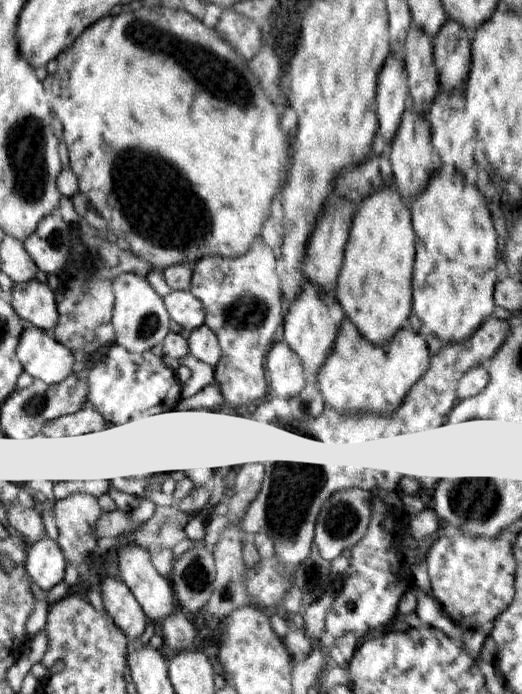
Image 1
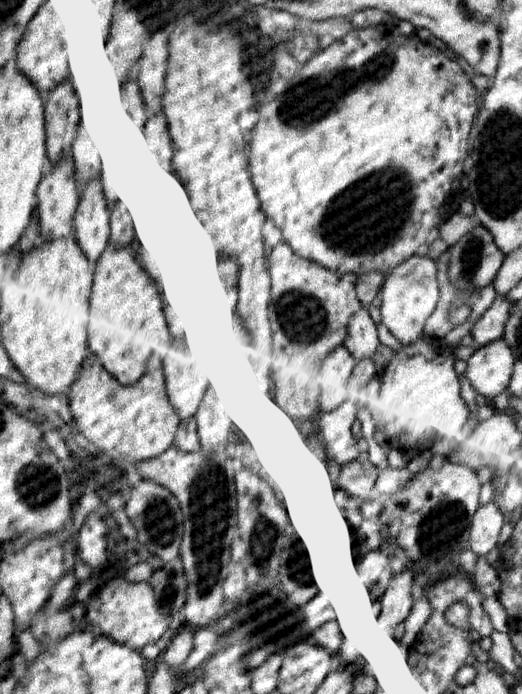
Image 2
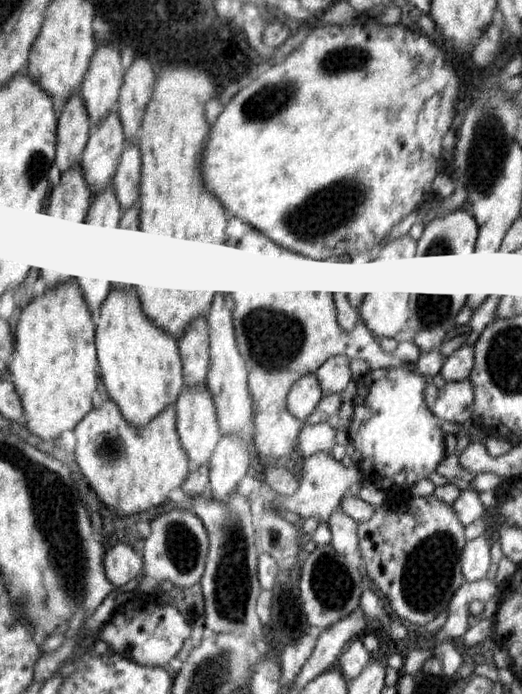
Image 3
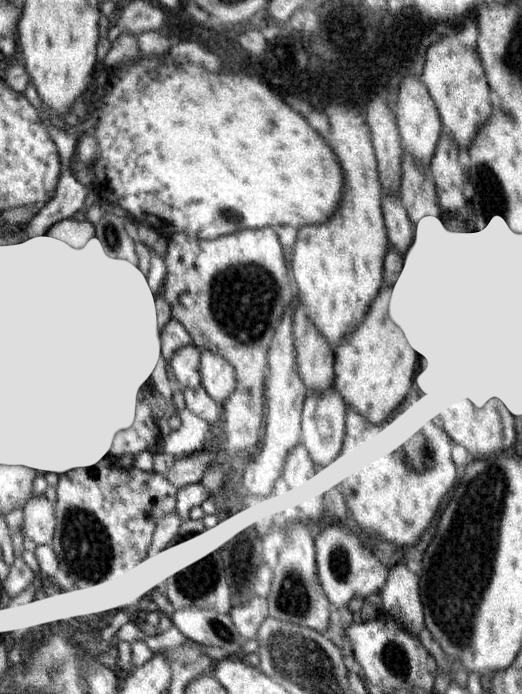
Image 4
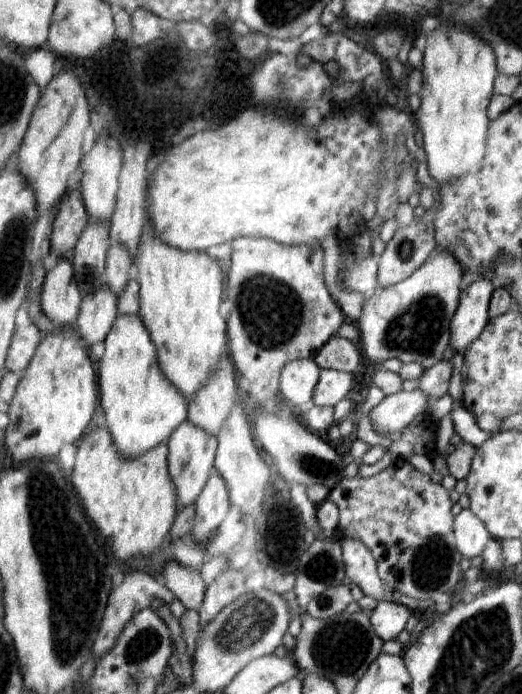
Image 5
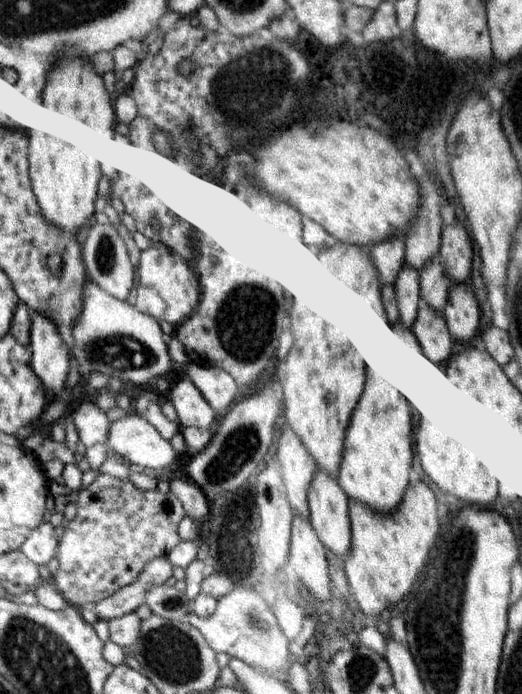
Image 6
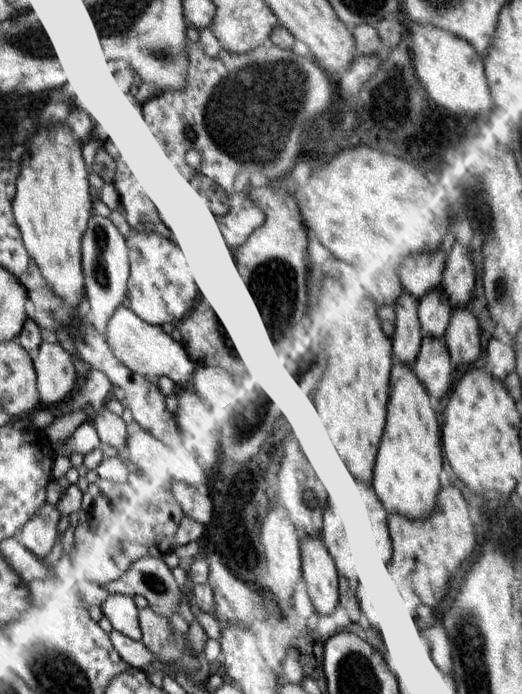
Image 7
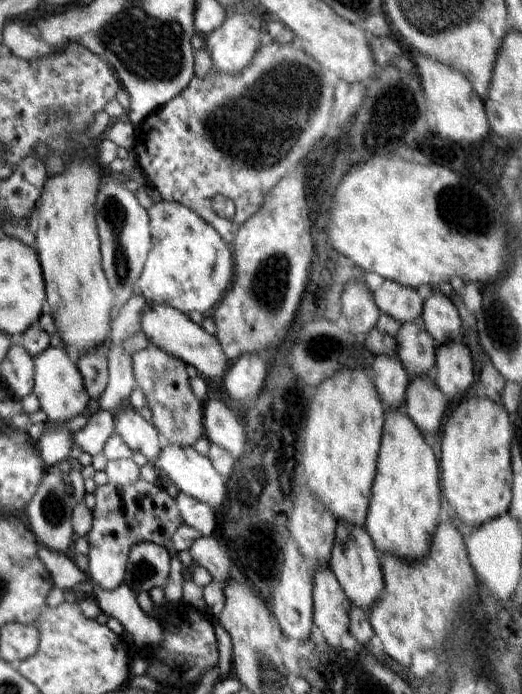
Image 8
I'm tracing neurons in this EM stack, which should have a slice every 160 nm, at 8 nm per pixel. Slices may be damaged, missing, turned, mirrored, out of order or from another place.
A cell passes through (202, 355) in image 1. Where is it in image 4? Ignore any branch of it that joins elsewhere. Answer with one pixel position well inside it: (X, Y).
(219, 378)

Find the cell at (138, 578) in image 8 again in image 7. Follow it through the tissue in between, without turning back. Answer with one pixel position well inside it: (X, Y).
(151, 577)

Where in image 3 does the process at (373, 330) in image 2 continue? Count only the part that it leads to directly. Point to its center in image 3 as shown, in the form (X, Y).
(333, 376)

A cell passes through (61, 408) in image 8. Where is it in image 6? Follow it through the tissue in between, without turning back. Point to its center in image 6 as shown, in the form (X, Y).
(51, 359)

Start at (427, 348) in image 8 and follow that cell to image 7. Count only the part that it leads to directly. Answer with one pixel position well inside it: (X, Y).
(434, 310)

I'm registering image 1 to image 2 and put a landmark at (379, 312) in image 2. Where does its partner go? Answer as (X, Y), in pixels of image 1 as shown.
(163, 305)

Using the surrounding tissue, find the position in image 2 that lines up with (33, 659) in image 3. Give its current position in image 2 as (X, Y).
(11, 656)

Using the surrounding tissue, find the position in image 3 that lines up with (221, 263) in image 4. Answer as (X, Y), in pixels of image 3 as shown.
(289, 299)

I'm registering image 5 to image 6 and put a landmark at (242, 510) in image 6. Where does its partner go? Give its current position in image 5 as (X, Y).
(272, 500)

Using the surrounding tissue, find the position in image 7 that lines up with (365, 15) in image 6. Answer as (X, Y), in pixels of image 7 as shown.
(358, 32)

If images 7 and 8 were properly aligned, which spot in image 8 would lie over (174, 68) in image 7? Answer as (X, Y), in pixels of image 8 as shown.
(166, 69)

